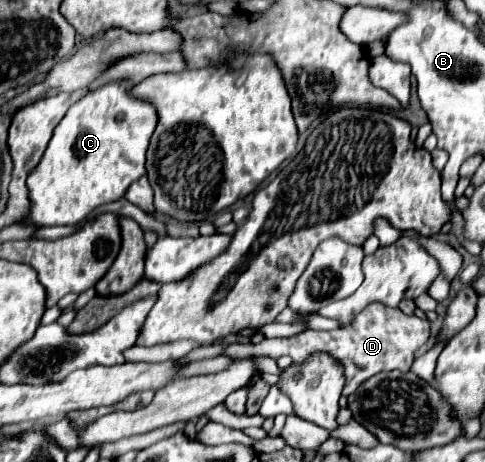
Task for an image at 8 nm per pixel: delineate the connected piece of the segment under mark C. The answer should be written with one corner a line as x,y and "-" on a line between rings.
125,82
105,84
77,100
41,158
41,164
29,174
29,220
37,226
79,224
93,208
119,200
131,182
146,173
146,152
158,122
157,110
129,94

